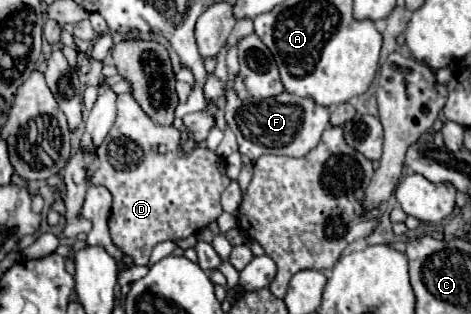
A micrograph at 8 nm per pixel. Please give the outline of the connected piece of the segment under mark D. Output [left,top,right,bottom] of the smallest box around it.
[91,94,229,266]

